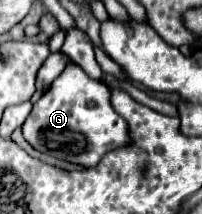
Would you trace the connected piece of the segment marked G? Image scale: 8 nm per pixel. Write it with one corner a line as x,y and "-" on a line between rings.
70,62
34,104
30,116
22,124
22,136
44,154
84,168
96,166
106,152
130,144
128,122
116,114
110,96
110,88
104,82
92,80
80,66

